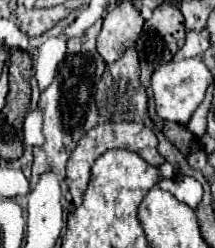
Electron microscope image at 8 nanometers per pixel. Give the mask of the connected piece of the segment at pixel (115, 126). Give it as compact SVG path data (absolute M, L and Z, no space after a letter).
M104 123L104 125L96 125L94 129L90 129L78 141L78 147L72 151L72 155L68 159L68 165L66 165L66 183L68 183L68 189L72 193L74 207L78 207L82 203L84 191L88 187L88 181L90 181L90 169L102 153L106 153L110 149L128 149L128 151L134 151L134 153L142 155L152 165L162 165L164 157L158 153L156 147L158 147L158 139L156 139L154 131L140 125L140 123Z

